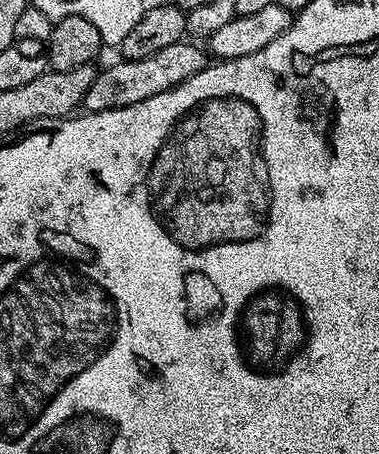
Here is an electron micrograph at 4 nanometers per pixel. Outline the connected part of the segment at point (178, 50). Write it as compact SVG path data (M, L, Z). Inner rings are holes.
M181 39L173 46L165 46L165 50L157 50L157 54L149 54L149 58L116 59L116 64L109 65L104 72L103 69L96 71L93 86L89 86L82 107L87 112L117 110L145 102L145 98L153 98L153 94L165 94L165 90L173 90L181 82L193 78L193 74L207 68L208 53L204 49L203 53L198 47L202 48L198 43Z

